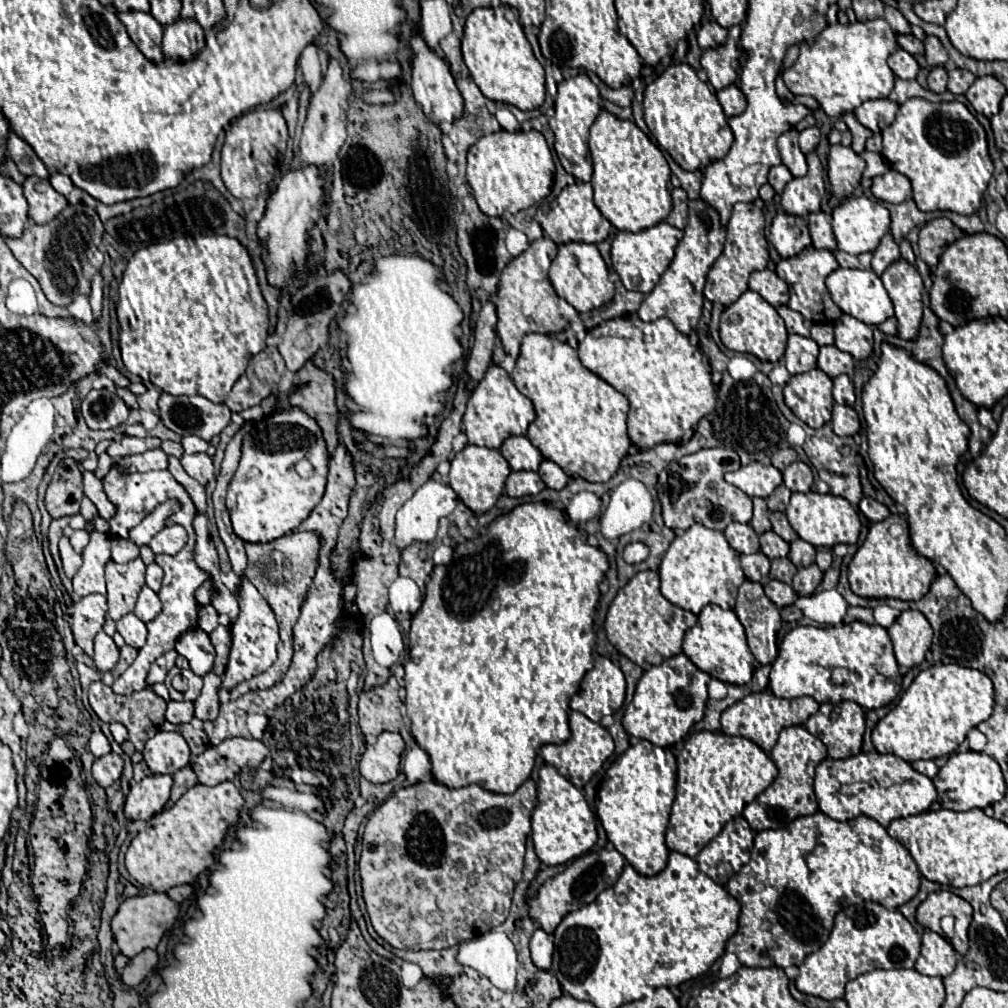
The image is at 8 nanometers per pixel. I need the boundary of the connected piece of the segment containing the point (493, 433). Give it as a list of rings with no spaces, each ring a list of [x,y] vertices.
[[[492,364],[468,400],[468,408],[464,414],[464,432],[470,444],[498,450],[506,438],[524,436],[528,432],[530,422],[534,422],[534,418],[536,412],[530,398],[518,392],[514,380],[504,368]]]

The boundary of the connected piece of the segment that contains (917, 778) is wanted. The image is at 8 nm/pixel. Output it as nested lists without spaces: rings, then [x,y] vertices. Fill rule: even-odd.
[[[860,752],[858,756],[846,760],[822,760],[816,766],[814,792],[820,810],[832,820],[846,822],[858,816],[868,816],[884,828],[896,818],[926,812],[930,804],[936,802],[936,788],[928,776],[916,772],[906,760],[894,754],[878,752]]]

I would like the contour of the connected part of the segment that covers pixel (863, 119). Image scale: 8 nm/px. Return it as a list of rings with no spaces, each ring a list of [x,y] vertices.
[[[868,100],[858,110],[854,110],[856,120],[866,126],[868,130],[884,130],[888,124],[894,122],[898,106],[892,100]]]

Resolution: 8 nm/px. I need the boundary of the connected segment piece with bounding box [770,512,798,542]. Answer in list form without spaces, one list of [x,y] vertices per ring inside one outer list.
[[[772,512],[770,514],[770,522],[772,522],[772,530],[780,538],[784,538],[786,542],[794,542],[798,538],[798,534],[792,530],[792,526],[788,524],[788,520],[786,520],[786,516],[782,512]]]

